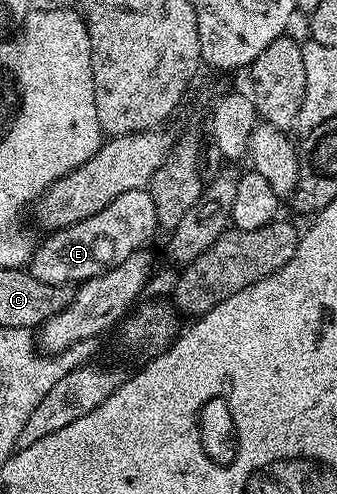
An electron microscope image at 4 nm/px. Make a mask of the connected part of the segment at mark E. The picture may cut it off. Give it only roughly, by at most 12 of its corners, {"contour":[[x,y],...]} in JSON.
{"contour":[[144,188],[49,233],[28,269],[81,284],[145,249],[158,229]]}

